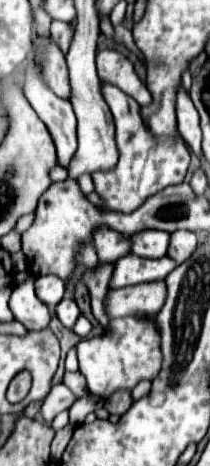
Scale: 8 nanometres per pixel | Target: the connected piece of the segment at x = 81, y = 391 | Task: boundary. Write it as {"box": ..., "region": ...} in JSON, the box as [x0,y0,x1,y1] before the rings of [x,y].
{"box":[63,371,87,399],"region":[[[77,371],[77,373],[65,373],[65,379],[63,379],[63,383],[75,393],[75,397],[79,399],[79,397],[83,397],[85,393],[87,393],[87,389],[85,389],[85,377]]]}

